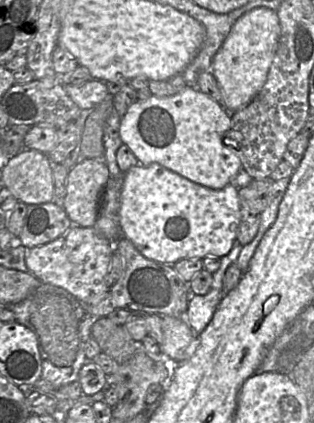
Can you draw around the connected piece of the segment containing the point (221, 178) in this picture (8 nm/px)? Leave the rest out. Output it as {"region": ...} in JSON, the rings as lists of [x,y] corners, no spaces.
{"region":[[[185,86],[178,94],[169,97],[151,96],[145,101],[132,104],[120,123],[120,137],[135,154],[141,165],[157,163],[167,169],[214,190],[221,190],[232,183],[242,168],[241,159],[223,143],[225,134],[231,129],[231,113],[197,87]]]}

